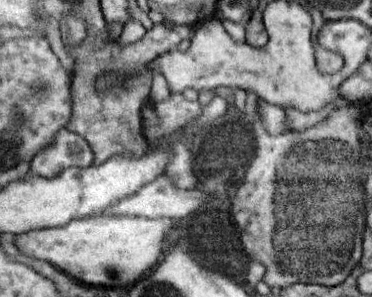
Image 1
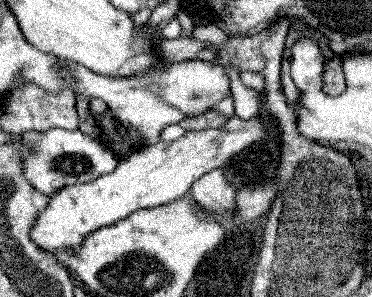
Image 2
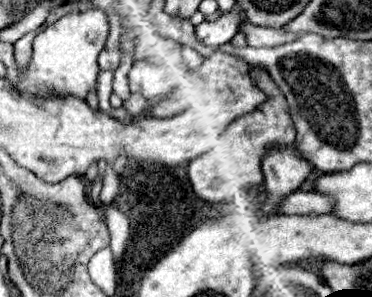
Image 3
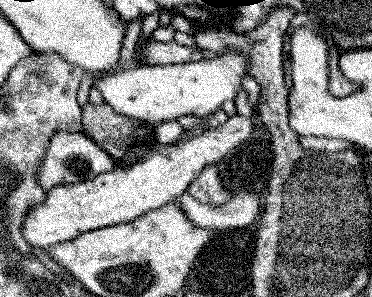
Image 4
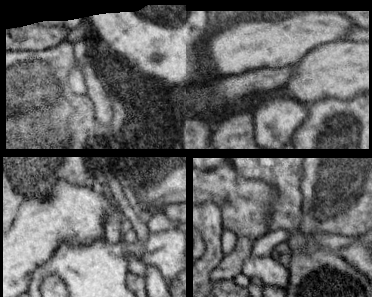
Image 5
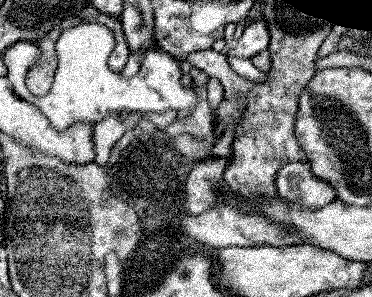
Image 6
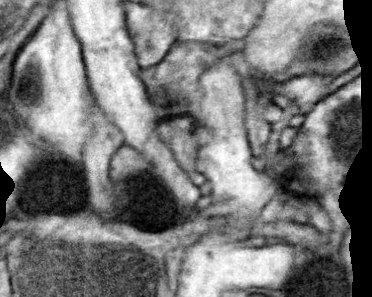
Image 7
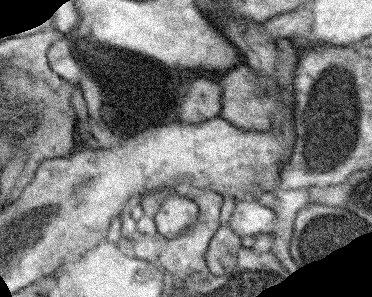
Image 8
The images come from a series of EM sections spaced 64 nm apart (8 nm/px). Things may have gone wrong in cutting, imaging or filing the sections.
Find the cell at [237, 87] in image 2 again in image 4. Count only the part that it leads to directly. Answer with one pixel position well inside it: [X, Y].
[241, 103]

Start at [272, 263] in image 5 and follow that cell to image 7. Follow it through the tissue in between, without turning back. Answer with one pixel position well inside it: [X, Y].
[304, 90]

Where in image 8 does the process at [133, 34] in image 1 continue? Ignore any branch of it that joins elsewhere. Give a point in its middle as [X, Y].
[354, 113]

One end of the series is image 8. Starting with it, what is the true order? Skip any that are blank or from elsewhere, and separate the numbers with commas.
8, 3, 5, 6, 1, 7, 4, 2

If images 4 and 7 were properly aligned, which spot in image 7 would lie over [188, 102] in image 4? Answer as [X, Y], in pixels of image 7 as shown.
[211, 146]

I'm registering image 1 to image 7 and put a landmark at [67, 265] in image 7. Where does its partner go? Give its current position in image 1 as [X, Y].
[292, 229]

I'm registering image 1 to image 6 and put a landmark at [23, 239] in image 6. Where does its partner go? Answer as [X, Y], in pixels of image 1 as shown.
[347, 213]

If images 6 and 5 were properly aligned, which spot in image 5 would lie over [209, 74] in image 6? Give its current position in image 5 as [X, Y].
[224, 253]

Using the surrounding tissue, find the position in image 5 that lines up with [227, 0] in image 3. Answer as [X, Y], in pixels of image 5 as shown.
[277, 293]

